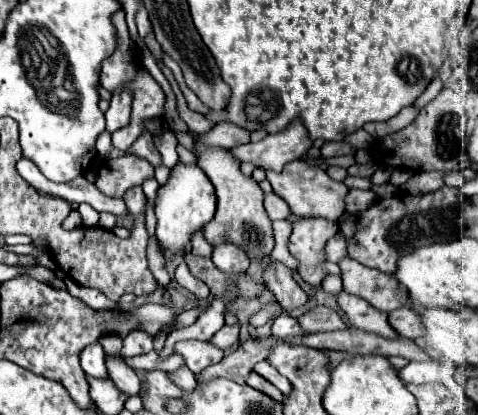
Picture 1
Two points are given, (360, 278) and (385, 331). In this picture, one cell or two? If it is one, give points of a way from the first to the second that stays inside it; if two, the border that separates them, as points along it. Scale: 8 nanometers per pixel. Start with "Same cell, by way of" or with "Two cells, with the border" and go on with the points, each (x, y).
Two cells, with the border (343, 291), (361, 297), (361, 299), (370, 303), (373, 307), (388, 314)

